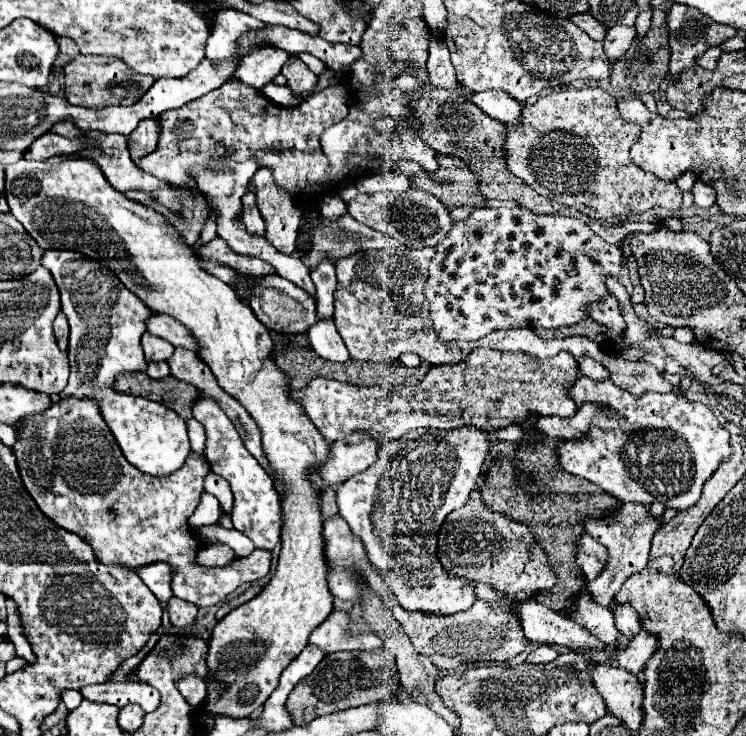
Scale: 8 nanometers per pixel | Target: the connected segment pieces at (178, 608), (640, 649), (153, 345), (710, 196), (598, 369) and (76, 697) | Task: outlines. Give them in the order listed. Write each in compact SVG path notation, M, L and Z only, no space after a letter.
M180 598L170 600L170 622L172 622L172 626L176 626L176 628L192 626L196 622L196 616L198 616L196 606L192 606Z
M642 630L636 638L630 640L630 646L618 654L618 666L634 672L634 676L644 668L646 660L656 650L656 636Z
M146 332L142 336L142 346L144 346L144 354L148 362L158 362L158 360L168 360L174 352L174 346L170 346L166 340Z
M698 180L694 184L692 194L694 194L696 206L700 206L700 208L710 208L716 202L716 190L710 184L704 184L702 180Z
M578 358L578 366L580 366L580 370L582 370L582 374L584 376L590 376L590 378L596 378L596 380L602 380L602 378L606 378L608 376L608 372L606 372L606 368L604 366L600 366L598 362L592 362L592 358Z
M64 690L62 694L62 702L68 710L74 710L80 702L82 702L82 694L78 690Z

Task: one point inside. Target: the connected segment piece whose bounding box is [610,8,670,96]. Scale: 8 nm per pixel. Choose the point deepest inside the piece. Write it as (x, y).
(645, 65)

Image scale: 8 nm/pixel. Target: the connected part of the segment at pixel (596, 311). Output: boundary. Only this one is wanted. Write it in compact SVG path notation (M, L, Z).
M612 294L606 296L604 300L598 300L598 304L590 304L588 316L608 328L608 338L616 338L626 330L618 300Z

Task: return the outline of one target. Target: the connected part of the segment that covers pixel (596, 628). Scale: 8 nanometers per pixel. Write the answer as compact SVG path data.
M586 588L580 596L576 596L576 612L572 612L572 620L596 634L606 644L614 644L620 638L620 630L612 620L612 610L592 602Z

